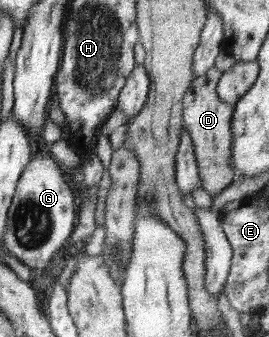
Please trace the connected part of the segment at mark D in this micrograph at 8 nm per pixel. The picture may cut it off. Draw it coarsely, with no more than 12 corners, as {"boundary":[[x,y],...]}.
{"boundary":[[216,67],[184,94],[201,186],[212,200],[238,177],[230,165],[234,108]]}

